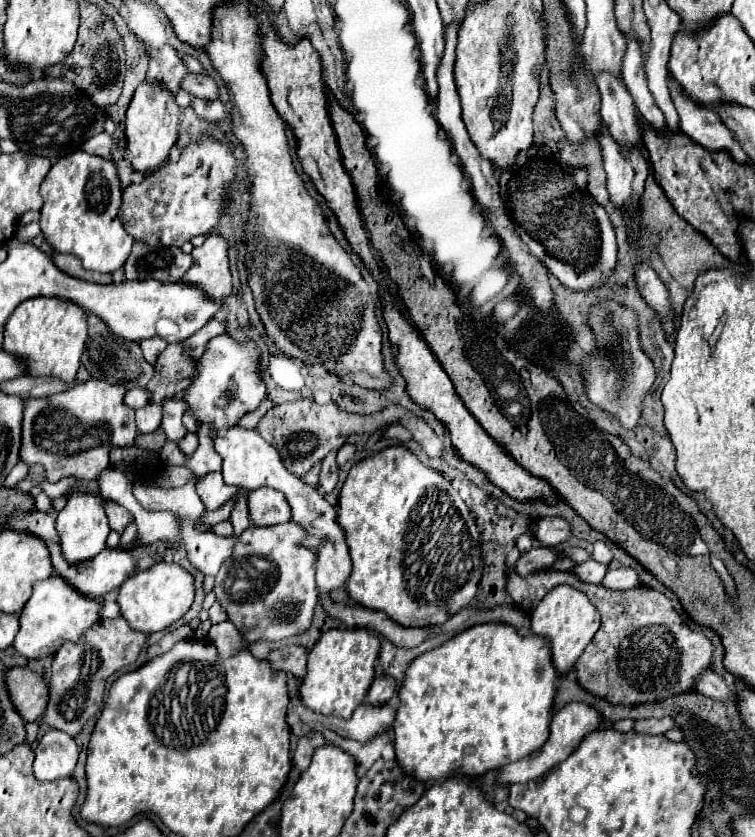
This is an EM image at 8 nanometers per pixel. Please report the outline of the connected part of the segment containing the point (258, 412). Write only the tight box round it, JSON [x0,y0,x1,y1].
[238,397,274,429]

